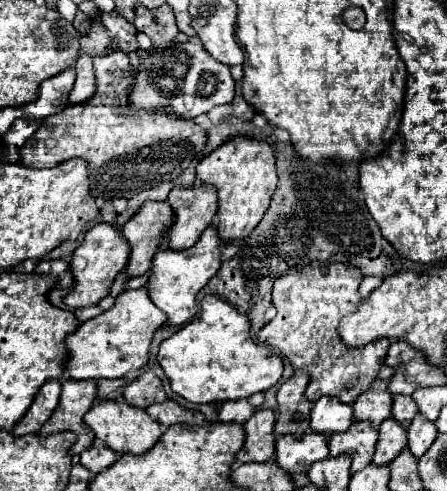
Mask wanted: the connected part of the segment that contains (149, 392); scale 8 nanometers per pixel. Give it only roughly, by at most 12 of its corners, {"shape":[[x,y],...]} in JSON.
{"shape":[[145,370],[125,388],[135,408],[165,402],[161,380]]}

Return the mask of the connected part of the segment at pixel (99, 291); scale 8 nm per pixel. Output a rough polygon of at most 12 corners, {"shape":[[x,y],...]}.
{"shape":[[117,226],[89,228],[71,256],[69,308],[99,304],[127,268]]}

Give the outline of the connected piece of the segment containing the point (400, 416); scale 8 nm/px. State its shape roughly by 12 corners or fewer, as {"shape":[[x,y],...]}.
{"shape":[[393,396],[393,418],[409,428],[417,410],[411,396]]}

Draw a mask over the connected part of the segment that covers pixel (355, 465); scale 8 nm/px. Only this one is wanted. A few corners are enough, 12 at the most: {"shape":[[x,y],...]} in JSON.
{"shape":[[353,422],[331,434],[329,456],[349,454],[351,472],[375,454],[379,432],[371,422]]}

